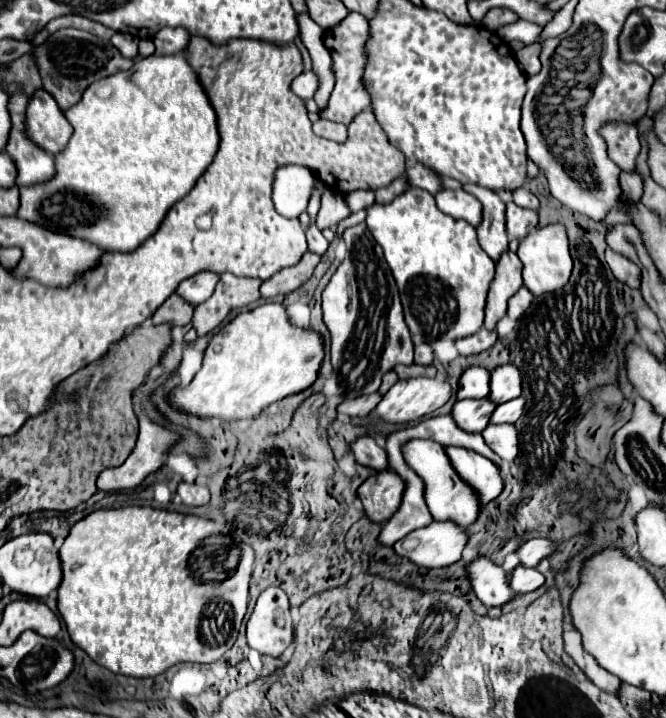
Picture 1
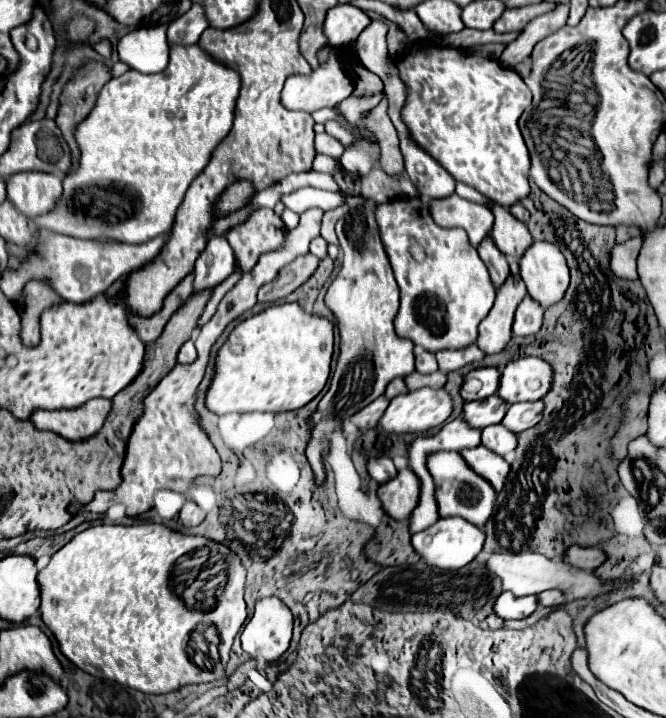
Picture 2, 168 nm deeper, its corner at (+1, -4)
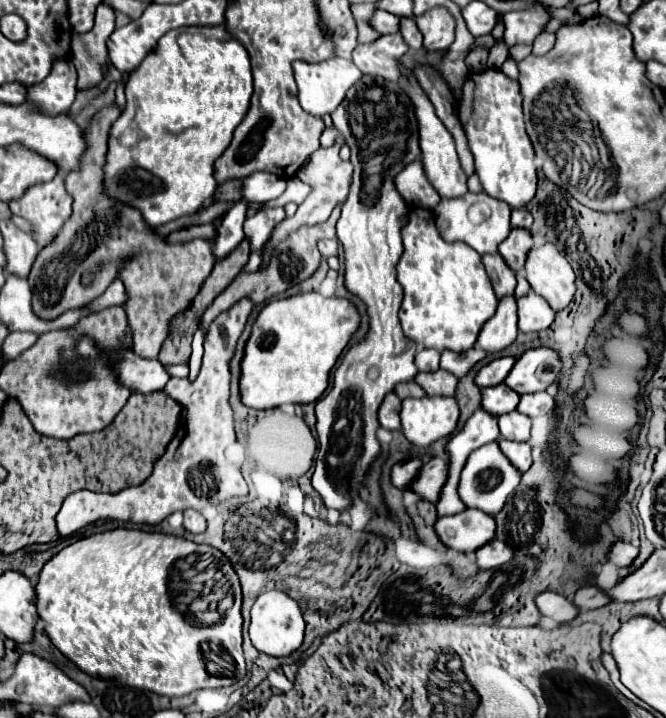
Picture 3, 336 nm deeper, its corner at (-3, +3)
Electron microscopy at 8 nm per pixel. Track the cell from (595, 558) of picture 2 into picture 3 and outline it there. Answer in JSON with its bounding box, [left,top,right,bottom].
[609,541,639,567]

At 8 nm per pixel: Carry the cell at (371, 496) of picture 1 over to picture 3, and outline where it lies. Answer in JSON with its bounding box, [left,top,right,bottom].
[413,457,447,501]

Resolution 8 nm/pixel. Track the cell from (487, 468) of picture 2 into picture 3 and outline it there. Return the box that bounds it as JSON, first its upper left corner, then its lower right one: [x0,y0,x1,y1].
[499,439,531,471]

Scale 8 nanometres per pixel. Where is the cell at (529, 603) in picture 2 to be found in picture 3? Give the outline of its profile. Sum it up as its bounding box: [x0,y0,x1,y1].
[535,591,579,623]

